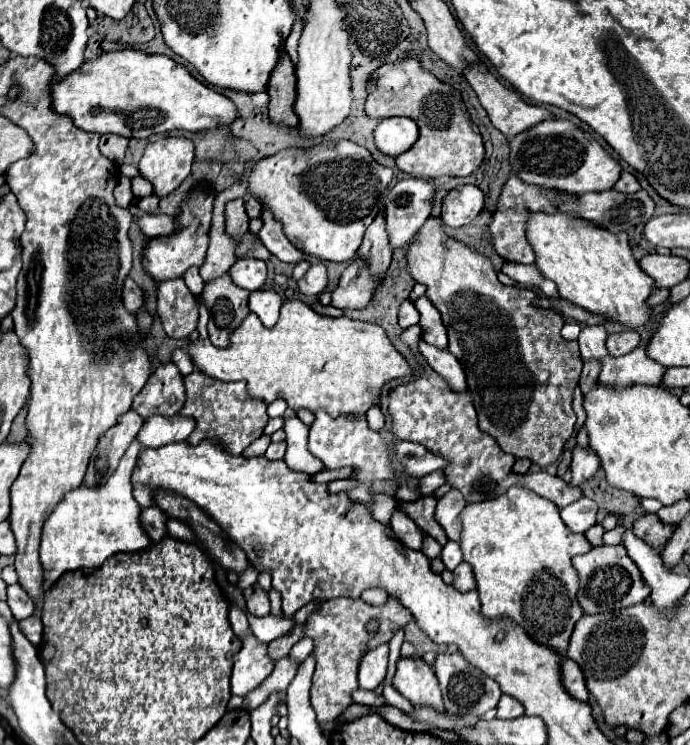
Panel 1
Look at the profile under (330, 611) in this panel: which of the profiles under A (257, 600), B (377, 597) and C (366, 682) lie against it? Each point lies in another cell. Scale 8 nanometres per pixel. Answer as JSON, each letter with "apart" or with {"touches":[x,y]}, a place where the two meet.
{"A":"apart","B":{"touches":[372,604]},"C":{"touches":[360,660]}}

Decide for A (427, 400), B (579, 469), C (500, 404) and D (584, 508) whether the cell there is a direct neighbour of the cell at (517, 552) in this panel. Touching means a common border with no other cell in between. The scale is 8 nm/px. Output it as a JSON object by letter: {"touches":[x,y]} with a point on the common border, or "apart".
{"A":{"touches":[519,485]},"B":"apart","C":"apart","D":{"touches":[567,525]}}

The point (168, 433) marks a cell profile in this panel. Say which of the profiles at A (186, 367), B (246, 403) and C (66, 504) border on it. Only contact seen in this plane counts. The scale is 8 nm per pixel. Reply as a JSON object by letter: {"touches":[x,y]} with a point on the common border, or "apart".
{"A":"apart","B":{"touches":[194,423]},"C":{"touches":[139,443]}}

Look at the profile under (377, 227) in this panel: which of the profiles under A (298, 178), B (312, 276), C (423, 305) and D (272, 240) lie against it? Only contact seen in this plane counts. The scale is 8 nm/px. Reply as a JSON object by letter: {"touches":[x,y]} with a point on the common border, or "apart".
{"A":{"touches":[365,231]},"B":"apart","C":"apart","D":"apart"}

